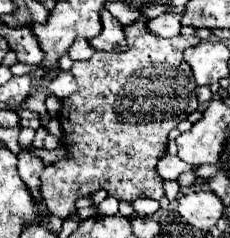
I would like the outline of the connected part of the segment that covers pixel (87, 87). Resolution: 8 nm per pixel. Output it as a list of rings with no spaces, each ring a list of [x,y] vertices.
[[[140,16],[134,24],[124,26],[126,40],[130,46],[128,52],[120,52],[120,54],[96,52],[90,60],[74,62],[70,70],[78,82],[78,94],[72,94],[70,98],[62,100],[58,120],[64,128],[62,144],[70,150],[72,158],[46,166],[46,170],[40,176],[42,196],[46,200],[48,210],[54,216],[60,216],[60,218],[70,216],[72,212],[76,212],[74,208],[76,198],[92,194],[100,188],[106,190],[108,196],[114,196],[120,202],[128,202],[128,204],[132,204],[136,198],[160,200],[164,196],[164,186],[162,186],[162,178],[158,176],[156,164],[166,154],[168,132],[198,108],[194,76],[182,52],[186,46],[200,44],[200,38],[196,34],[194,36],[180,34],[174,38],[154,36],[154,32],[146,32],[146,20],[150,18]]]

